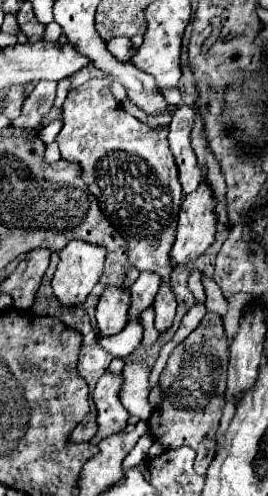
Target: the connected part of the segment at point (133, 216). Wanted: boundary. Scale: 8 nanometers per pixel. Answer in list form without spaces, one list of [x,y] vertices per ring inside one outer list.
[[[91,79],[83,83],[81,87],[75,87],[69,91],[65,103],[63,103],[63,117],[65,125],[57,135],[57,143],[61,149],[61,157],[71,163],[79,163],[81,167],[81,179],[91,189],[91,193],[97,197],[101,211],[113,227],[123,233],[127,247],[129,247],[129,263],[137,267],[139,271],[155,271],[163,277],[165,283],[161,283],[157,295],[155,295],[155,329],[159,333],[169,331],[175,319],[177,299],[173,293],[173,287],[169,285],[171,279],[171,263],[169,263],[169,251],[175,241],[175,229],[177,229],[177,209],[181,207],[181,185],[177,179],[177,165],[173,159],[173,153],[169,149],[167,141],[167,127],[163,129],[149,129],[145,123],[129,115],[117,105],[117,99],[111,93],[107,79]]]

